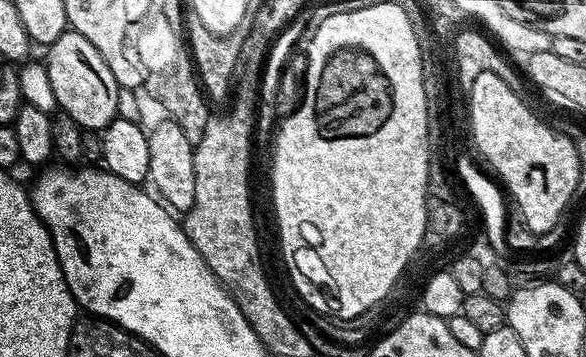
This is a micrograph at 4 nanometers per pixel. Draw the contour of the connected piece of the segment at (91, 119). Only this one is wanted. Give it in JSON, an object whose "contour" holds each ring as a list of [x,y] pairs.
{"contour":[[[67,31],[56,39],[56,43],[48,46],[47,57],[44,57],[44,64],[48,71],[48,79],[52,79],[52,91],[56,91],[58,109],[67,113],[82,130],[101,131],[106,124],[118,116],[117,97],[119,87],[112,71],[108,71],[108,63],[84,39],[84,35],[73,31]]]}

